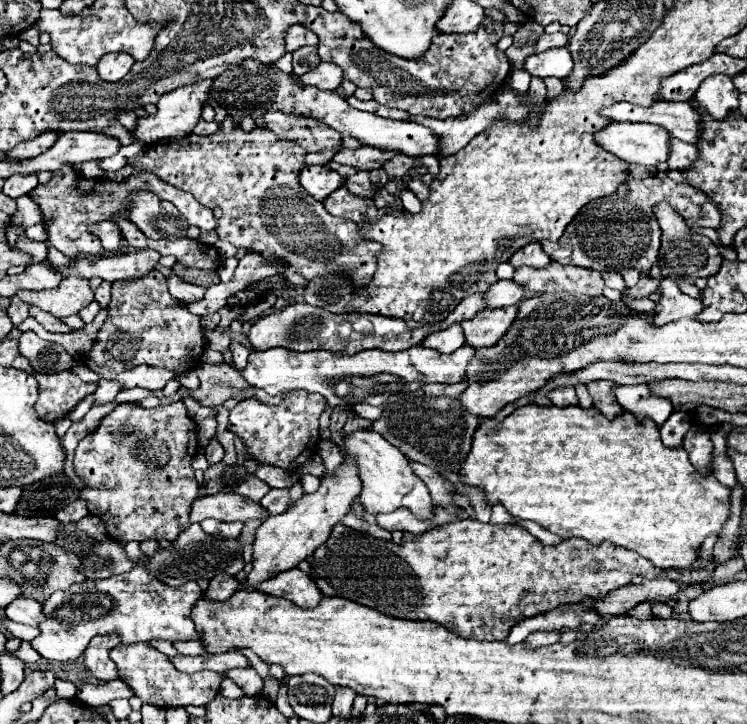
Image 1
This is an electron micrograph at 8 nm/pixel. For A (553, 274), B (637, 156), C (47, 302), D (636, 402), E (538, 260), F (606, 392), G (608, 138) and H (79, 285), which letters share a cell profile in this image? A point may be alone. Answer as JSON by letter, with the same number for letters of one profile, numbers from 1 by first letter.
{"A":1,"B":2,"C":3,"D":4,"E":5,"F":6,"G":2,"H":3}

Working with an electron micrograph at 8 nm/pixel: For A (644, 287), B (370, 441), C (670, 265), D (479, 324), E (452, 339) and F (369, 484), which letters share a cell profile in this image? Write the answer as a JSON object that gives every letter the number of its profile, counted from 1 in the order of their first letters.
{"A":1,"B":2,"C":3,"D":4,"E":5,"F":2}

